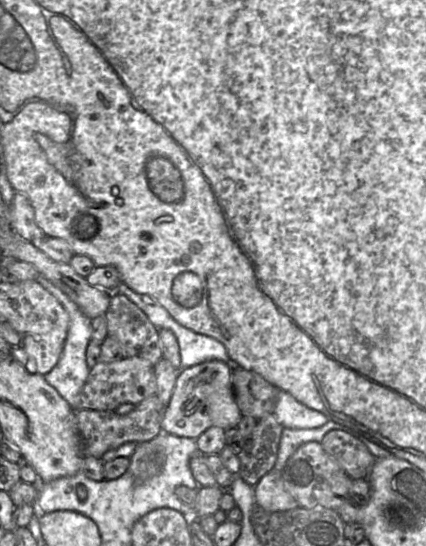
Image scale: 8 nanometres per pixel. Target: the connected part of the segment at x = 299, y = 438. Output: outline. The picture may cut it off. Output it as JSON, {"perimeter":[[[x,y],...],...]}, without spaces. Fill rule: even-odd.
{"perimeter":[[[329,420],[325,425],[317,428],[293,429],[284,427],[274,469],[282,471],[289,457],[300,445],[310,441],[321,442],[323,437],[331,430],[344,431],[359,439],[360,437],[365,439],[365,436],[359,430],[352,429],[351,427],[332,420]]]}

